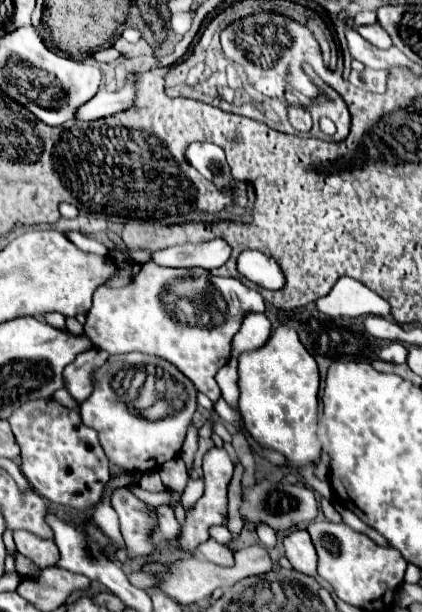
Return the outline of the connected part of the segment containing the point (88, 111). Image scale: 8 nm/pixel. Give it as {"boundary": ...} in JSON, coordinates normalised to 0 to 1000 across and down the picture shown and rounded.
{"boundary":[[[318,119],[303,123],[299,139],[280,149],[232,149],[209,168],[185,175],[180,194],[213,198],[213,194],[237,194],[237,191],[261,191],[275,181],[294,181],[313,172],[318,165]]]}

